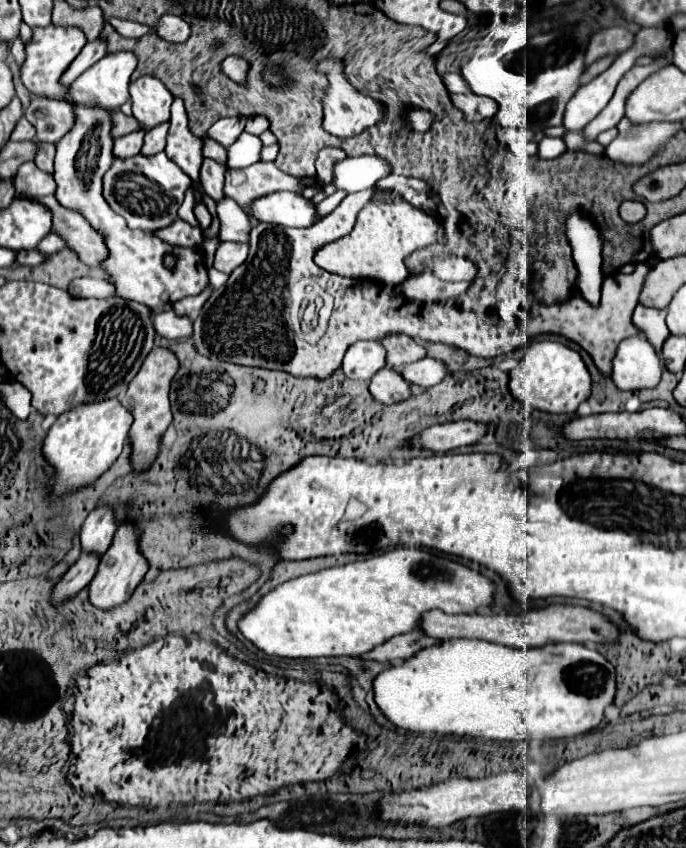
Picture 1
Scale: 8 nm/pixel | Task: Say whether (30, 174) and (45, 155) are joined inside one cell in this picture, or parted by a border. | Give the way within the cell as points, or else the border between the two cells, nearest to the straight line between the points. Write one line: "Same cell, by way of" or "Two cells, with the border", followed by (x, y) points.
Two cells, with the border (33, 161), (41, 170), (54, 173)

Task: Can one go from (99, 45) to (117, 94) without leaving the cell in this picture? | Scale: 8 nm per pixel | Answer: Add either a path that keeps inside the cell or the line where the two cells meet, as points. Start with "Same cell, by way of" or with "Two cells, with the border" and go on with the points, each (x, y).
Two cells, with the border (70, 87), (71, 84), (83, 72), (85, 72), (87, 68), (93, 66), (95, 62), (98, 62), (101, 58), (104, 58), (108, 53)

